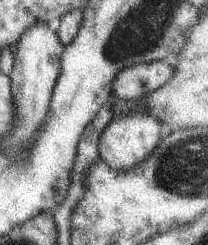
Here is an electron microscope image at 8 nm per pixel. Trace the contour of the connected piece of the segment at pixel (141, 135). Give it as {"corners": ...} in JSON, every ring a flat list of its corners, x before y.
{"corners":[[130,112,126,116,116,118,116,120,113,118,100,135,97,144,98,156,111,169,116,169,118,172,129,171,132,167,136,167,137,164,146,160,149,157,149,152,156,148,162,137,160,131,158,121,144,112]]}

